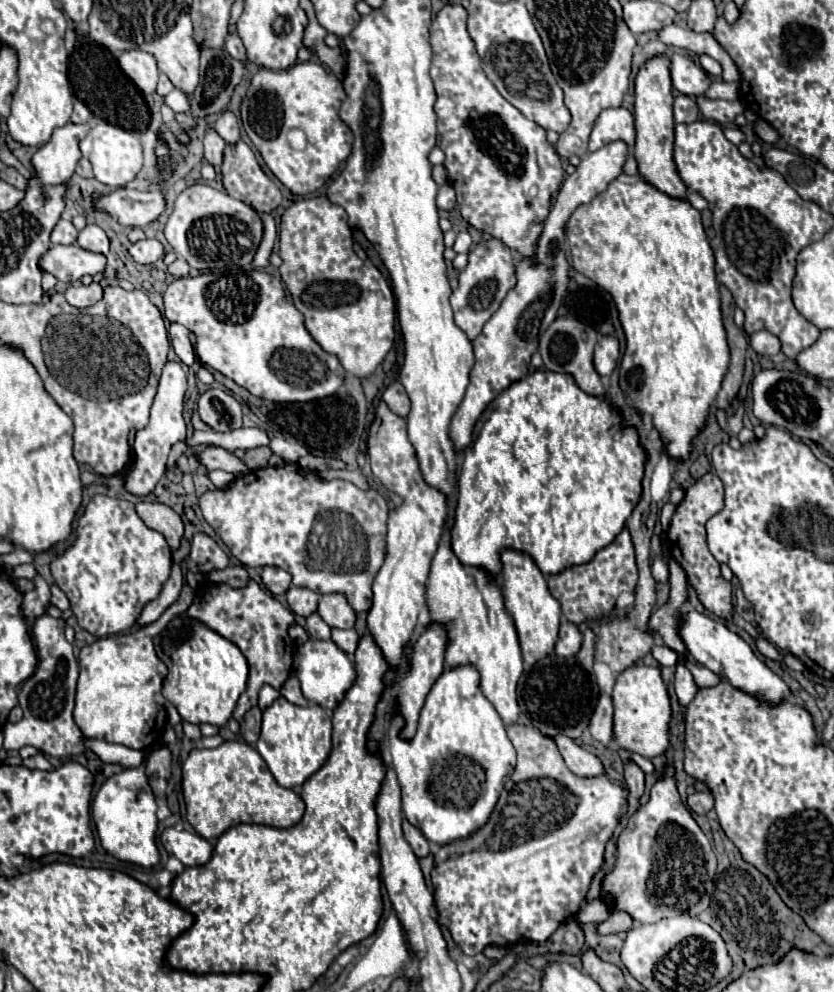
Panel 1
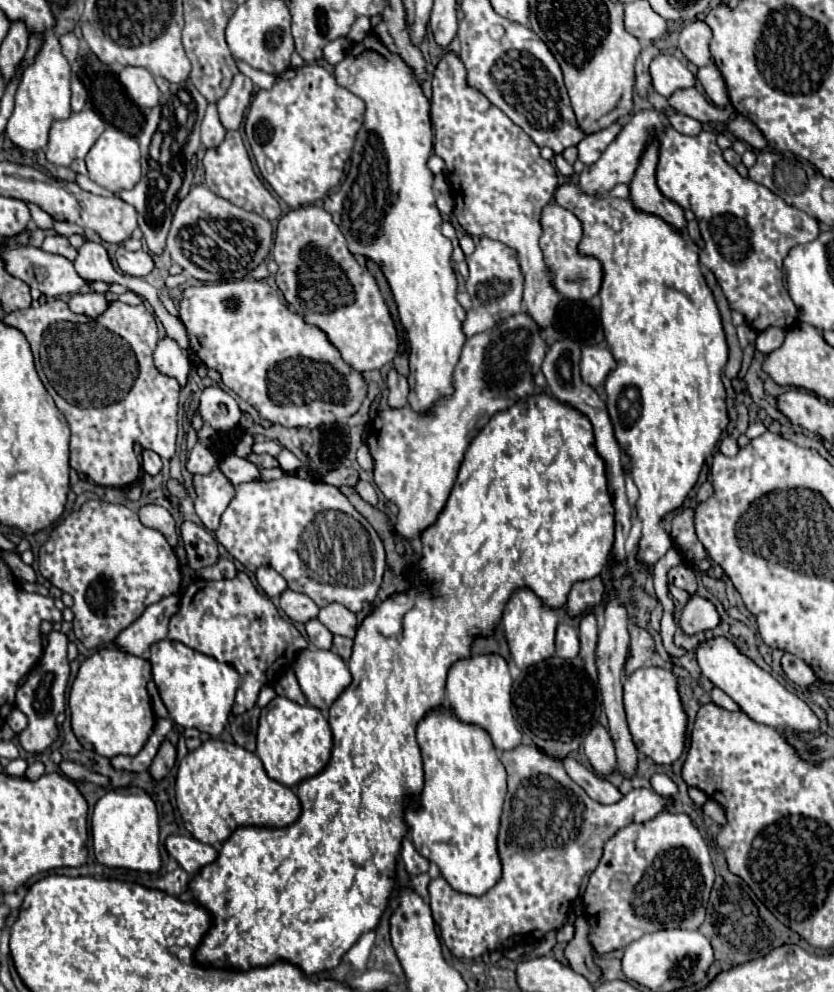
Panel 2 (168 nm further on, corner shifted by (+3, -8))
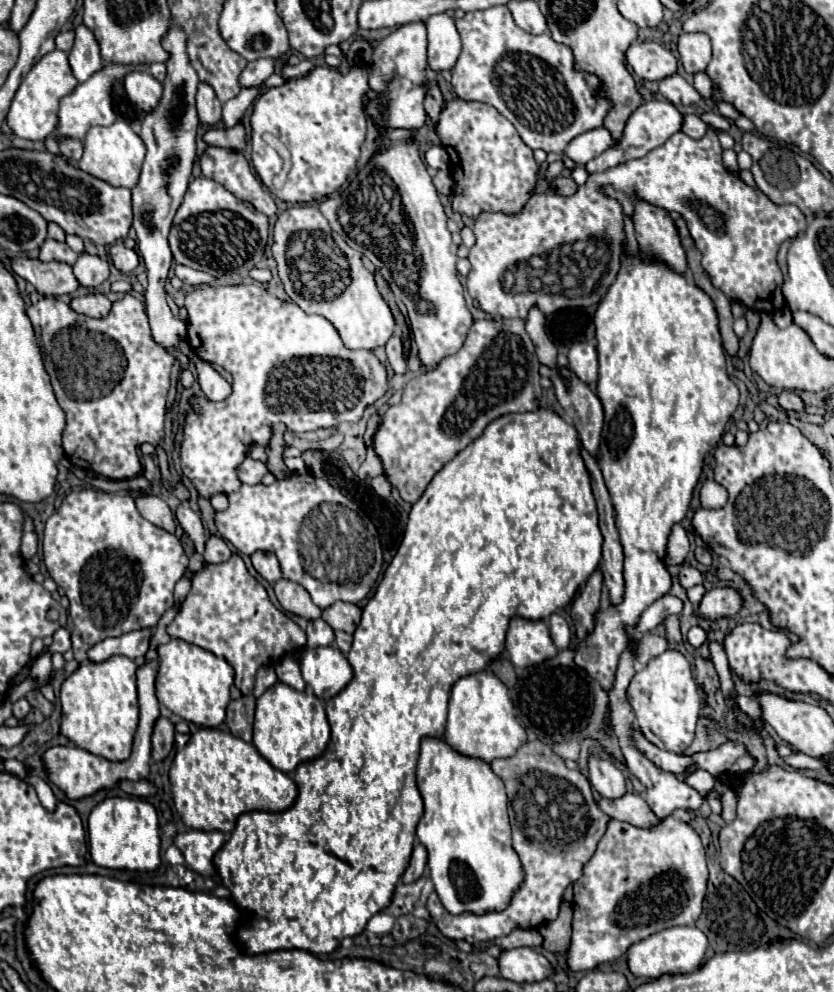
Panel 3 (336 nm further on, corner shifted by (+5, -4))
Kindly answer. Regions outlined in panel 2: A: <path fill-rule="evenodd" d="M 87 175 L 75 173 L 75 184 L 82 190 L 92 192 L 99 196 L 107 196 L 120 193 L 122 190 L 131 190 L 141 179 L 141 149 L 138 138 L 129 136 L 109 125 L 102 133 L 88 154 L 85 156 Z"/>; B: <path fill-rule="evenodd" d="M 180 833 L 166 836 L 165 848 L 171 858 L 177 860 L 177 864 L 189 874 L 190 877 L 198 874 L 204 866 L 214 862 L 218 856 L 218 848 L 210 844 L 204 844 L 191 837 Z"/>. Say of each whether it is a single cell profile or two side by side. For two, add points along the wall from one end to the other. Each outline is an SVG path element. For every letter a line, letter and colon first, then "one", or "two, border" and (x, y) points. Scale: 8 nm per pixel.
A: two, border (87, 174), (96, 183), (112, 193)
B: one

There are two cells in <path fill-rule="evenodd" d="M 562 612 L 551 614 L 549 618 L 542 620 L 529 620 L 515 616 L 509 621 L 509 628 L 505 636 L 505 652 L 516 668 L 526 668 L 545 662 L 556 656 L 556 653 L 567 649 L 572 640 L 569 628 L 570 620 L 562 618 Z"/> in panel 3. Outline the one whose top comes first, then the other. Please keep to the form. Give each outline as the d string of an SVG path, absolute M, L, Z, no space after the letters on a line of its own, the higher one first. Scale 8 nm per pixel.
M562 612L551 614L547 618L547 623L550 627L550 635L552 641L559 651L567 649L570 646L570 640L572 640L572 633L569 628L570 620L568 618L562 618Z
M515 616L509 621L505 652L516 668L545 662L559 652L552 641L547 619L529 620Z

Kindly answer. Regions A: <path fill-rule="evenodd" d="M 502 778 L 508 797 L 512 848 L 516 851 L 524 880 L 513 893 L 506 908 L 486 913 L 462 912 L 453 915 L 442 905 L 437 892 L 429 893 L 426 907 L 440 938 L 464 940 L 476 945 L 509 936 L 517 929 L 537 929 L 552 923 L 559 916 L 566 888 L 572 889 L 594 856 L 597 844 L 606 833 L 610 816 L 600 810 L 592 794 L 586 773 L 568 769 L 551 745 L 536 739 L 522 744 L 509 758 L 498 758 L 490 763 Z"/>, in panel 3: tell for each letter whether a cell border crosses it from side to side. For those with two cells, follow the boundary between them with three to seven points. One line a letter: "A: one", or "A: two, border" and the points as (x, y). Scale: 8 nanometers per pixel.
A: one

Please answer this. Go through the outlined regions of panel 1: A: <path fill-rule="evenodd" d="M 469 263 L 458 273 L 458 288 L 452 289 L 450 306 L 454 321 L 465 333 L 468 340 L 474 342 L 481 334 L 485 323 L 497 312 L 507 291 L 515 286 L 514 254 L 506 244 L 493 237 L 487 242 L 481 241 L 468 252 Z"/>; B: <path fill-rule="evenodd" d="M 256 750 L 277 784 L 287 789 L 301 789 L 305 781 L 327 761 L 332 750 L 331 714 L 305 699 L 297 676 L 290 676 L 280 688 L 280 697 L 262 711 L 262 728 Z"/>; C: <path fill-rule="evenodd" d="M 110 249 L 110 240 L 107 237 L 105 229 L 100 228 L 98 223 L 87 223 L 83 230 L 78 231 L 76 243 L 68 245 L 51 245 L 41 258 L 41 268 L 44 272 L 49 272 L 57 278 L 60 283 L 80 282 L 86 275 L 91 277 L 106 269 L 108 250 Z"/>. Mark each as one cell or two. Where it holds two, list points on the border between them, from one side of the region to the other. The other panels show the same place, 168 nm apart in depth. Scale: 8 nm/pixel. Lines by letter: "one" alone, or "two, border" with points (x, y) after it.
A: one
B: two, border (280, 696), (282, 695), (291, 703), (301, 706), (310, 703)
C: two, border (75, 243), (85, 250), (105, 255)

